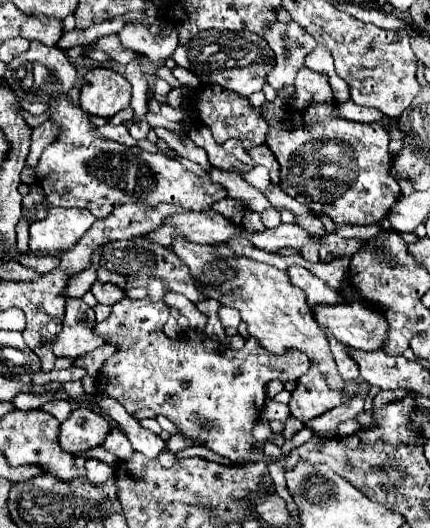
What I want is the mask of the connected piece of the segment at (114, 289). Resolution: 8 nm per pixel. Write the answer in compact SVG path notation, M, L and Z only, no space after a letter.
M93 282L91 286L91 292L95 294L97 302L99 304L105 304L105 306L113 306L115 302L123 300L125 294L119 286L113 286L113 284L99 284L99 282Z

